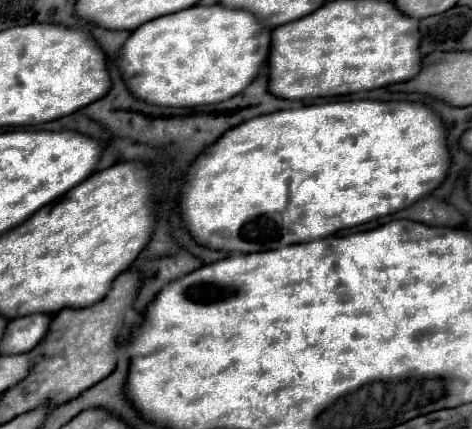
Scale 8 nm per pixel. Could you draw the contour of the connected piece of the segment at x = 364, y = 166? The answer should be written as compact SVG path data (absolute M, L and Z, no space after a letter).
M361 99L361 101L335 101L335 103L319 103L319 105L305 105L299 109L285 109L285 111L275 111L269 115L259 115L253 117L227 133L211 145L189 169L187 181L183 185L183 199L181 199L181 211L183 211L183 221L193 235L195 241L213 247L213 249L223 249L223 251L237 251L237 253L253 253L261 249L277 249L283 245L293 245L293 243L303 243L303 241L313 241L319 237L329 237L341 229L351 229L363 223L369 223L373 219L393 215L397 211L403 211L417 203L419 199L431 195L449 175L451 167L451 151L447 145L447 127L443 119L425 103L419 101L371 101L371 99Z

